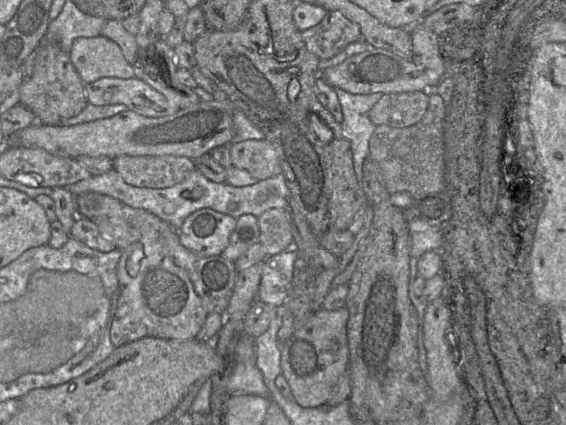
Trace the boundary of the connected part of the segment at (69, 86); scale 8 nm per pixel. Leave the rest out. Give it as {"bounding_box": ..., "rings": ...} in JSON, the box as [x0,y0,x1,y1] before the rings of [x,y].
{"bounding_box":[18,42,89,125],"rings":[[[43,42],[35,50],[33,71],[28,79],[18,88],[19,102],[29,108],[36,117],[36,122],[46,125],[60,125],[62,121],[78,115],[89,104],[85,84],[71,62],[69,52],[64,51],[57,42]]]}

